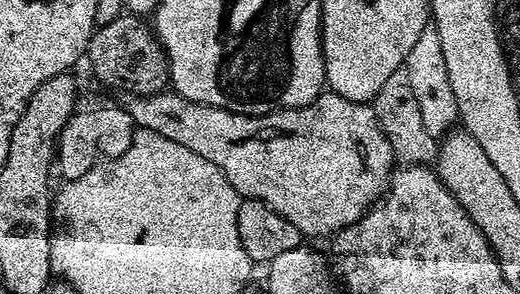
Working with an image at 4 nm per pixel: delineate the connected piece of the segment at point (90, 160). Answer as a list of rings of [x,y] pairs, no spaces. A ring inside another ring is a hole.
[[[98,107],[77,110],[65,123],[56,144],[56,167],[62,179],[70,182],[78,180],[91,171],[101,161],[122,156],[130,147],[135,133],[134,118],[127,108]]]

